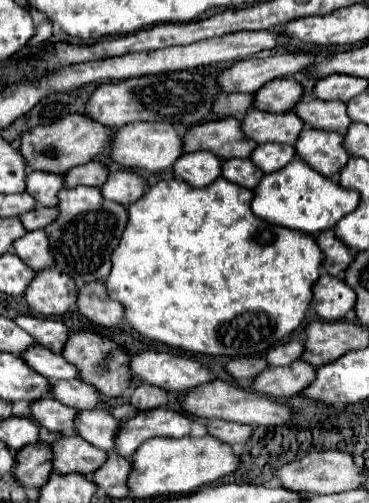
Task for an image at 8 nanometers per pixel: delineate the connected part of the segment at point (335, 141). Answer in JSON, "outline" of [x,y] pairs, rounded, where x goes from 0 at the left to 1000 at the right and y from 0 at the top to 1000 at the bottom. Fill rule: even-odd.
{"outline":[[[827,252],[799,284],[805,308],[881,352],[913,352],[946,320],[930,268]]]}

